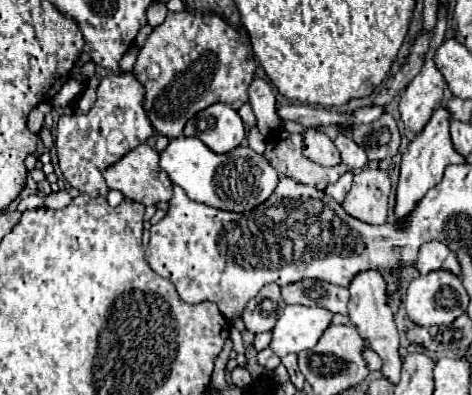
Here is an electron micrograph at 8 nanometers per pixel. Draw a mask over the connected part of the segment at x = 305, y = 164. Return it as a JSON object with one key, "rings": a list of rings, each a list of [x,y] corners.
{"rings":[[[275,130],[273,138],[267,142],[265,156],[277,168],[281,176],[295,178],[301,184],[313,186],[317,190],[325,190],[329,184],[335,184],[341,174],[349,168],[339,164],[335,168],[323,168],[303,156],[303,136],[289,134],[285,130]]]}

